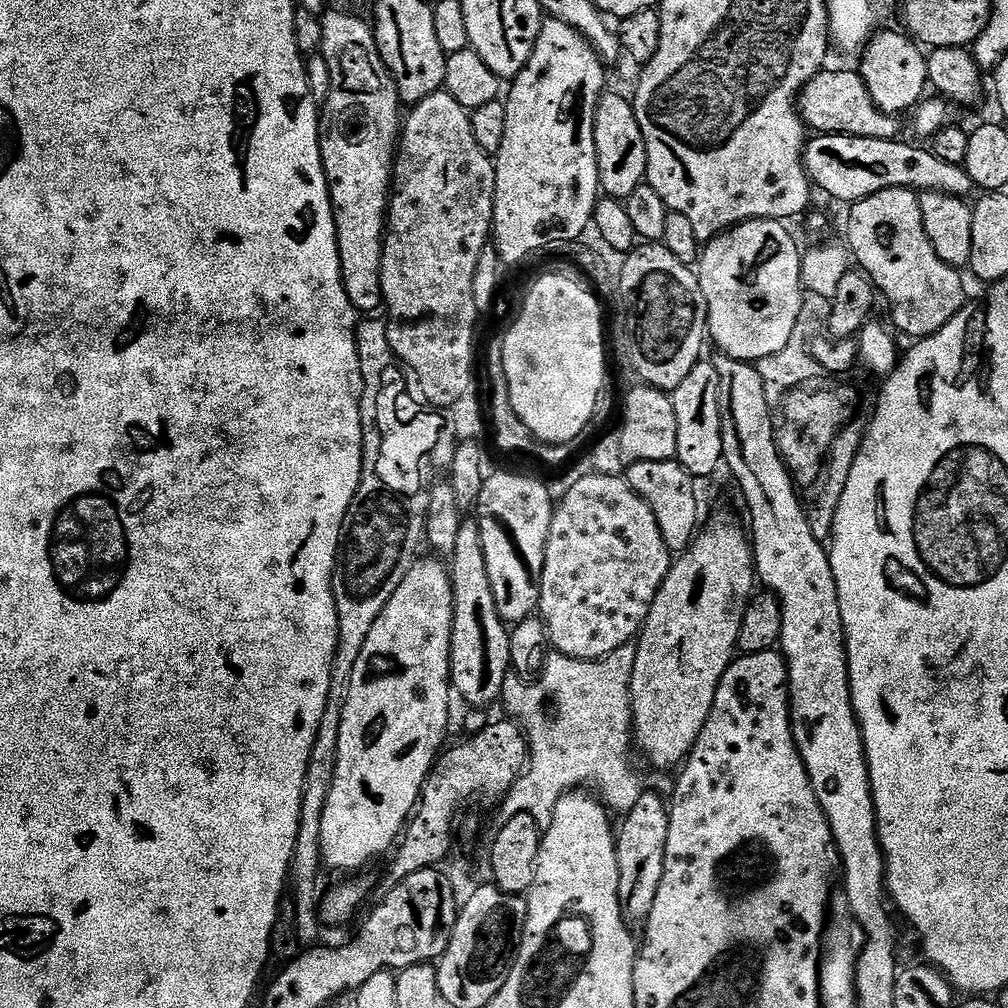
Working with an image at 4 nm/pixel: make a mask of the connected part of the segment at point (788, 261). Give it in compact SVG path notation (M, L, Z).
M745 220L743 224L738 224L728 231L720 233L719 236L715 236L713 240L707 241L703 245L698 257L698 275L702 294L708 303L708 336L711 343L713 340L720 347L719 351L725 356L733 356L736 360L755 362L770 354L778 354L778 350L782 350L782 346L786 346L786 342L790 342L790 334L794 334L794 326L798 322L798 314L802 310L805 293L804 284L801 280L802 249L800 250L799 246L796 245L795 238L784 228L787 227L779 220Z

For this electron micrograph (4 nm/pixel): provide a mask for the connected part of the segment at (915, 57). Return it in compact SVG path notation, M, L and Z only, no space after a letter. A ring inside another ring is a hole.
M877 31L876 35L864 45L858 71L861 78L866 82L868 93L874 98L874 102L882 109L891 109L891 104L896 108L908 108L919 105L925 99L924 87L927 89L930 84L928 75L928 56L925 49L913 37L900 32Z

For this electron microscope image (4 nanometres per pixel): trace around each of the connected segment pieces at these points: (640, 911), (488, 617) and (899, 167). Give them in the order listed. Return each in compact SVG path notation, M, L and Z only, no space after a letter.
M644 792L633 802L624 821L618 824L618 898L624 924L630 930L647 924L654 898L658 895L658 886L662 886L662 870L666 866L666 838L670 838L669 811L665 797L663 800L656 792Z
M461 519L458 538L447 565L452 580L452 645L451 687L455 695L473 709L487 709L501 699L503 683L512 666L510 628L498 614L494 590L490 590L490 574L486 574L486 550L482 550L479 519Z
M816 134L804 145L804 167L808 169L809 180L819 191L821 188L826 195L841 200L845 206L854 205L887 188L935 190L961 198L971 197L974 185L963 163L943 161L931 147L919 148L902 141L900 138L883 140L846 134Z

